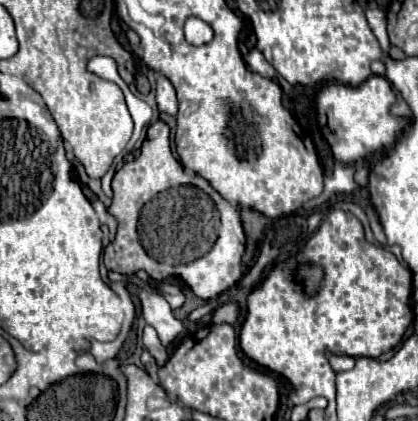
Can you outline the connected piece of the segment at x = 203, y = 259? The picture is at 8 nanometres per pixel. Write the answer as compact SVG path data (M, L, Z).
M163 120L151 124L141 156L117 170L113 178L113 202L109 212L119 222L117 238L105 248L103 254L105 266L113 272L131 274L145 270L155 282L163 282L167 276L179 276L201 300L217 298L243 276L241 258L245 252L245 232L237 208L227 204L207 180L183 170L171 152L169 126Z

